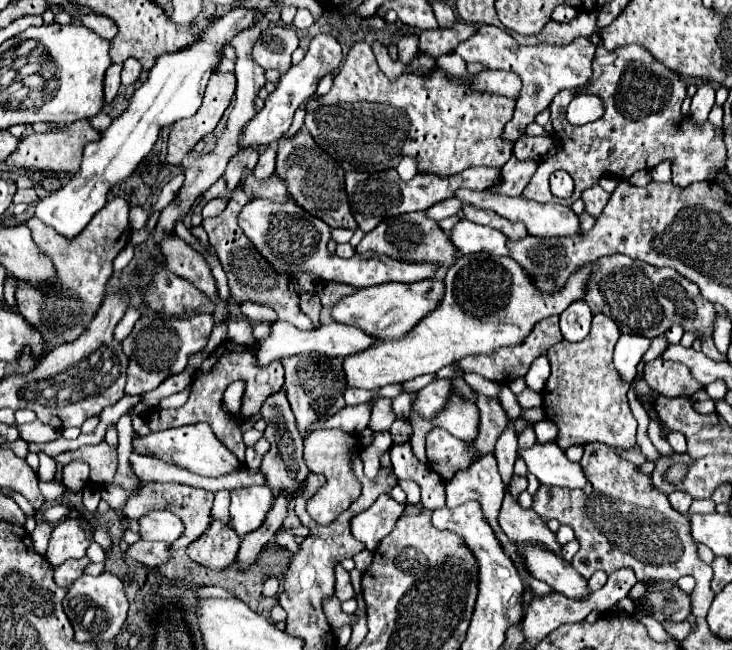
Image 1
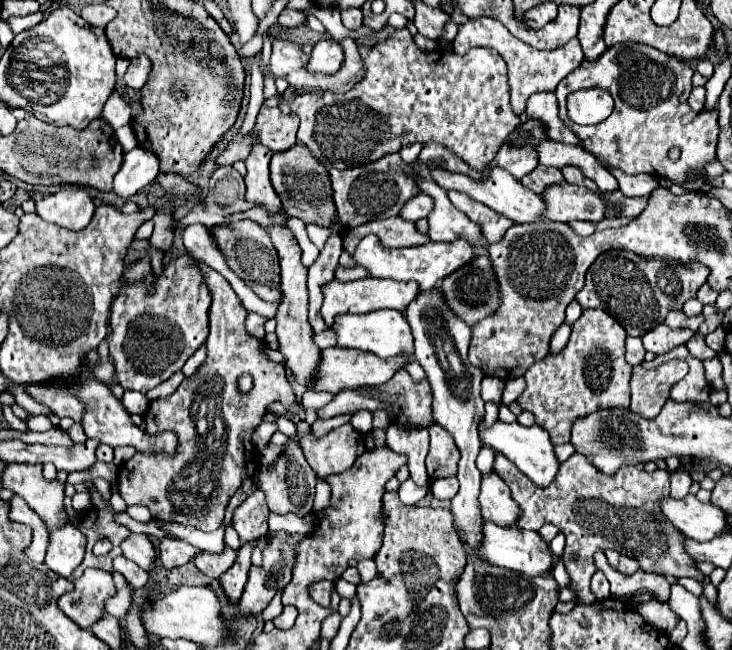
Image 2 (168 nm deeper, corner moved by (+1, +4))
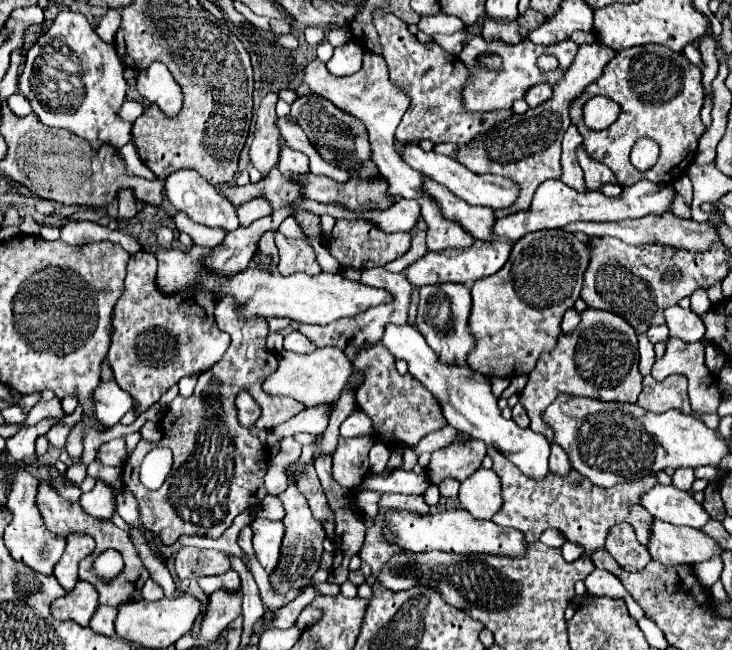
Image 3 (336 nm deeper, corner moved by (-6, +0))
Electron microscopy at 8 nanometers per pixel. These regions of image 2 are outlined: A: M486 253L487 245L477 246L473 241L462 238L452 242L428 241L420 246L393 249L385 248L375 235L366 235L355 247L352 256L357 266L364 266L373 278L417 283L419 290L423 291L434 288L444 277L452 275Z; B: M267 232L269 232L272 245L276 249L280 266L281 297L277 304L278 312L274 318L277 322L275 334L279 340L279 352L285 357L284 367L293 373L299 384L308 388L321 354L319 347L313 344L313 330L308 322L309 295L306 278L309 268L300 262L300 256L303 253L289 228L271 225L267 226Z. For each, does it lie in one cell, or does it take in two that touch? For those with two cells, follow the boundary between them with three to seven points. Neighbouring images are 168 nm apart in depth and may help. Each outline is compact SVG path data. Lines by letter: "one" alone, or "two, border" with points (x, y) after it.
A: one
B: one

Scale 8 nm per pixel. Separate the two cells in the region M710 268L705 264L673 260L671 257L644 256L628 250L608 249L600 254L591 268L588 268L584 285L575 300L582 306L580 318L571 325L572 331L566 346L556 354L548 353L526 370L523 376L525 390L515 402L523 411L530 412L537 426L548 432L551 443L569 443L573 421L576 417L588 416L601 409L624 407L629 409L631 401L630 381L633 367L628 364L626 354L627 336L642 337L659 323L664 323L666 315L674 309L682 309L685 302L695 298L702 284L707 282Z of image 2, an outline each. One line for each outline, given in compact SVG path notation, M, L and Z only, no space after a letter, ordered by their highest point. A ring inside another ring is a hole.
M608 249L588 268L584 285L575 300L583 309L600 309L613 316L626 330L627 336L642 337L657 324L664 323L671 310L682 309L685 302L695 298L709 275L710 268L696 261L685 263L671 257Z
M583 309L571 328L570 339L560 352L548 353L526 370L525 390L515 399L523 411L533 415L537 426L548 432L553 445L569 443L576 417L601 409L629 409L631 401L633 367L625 358L627 333L619 321L604 310Z

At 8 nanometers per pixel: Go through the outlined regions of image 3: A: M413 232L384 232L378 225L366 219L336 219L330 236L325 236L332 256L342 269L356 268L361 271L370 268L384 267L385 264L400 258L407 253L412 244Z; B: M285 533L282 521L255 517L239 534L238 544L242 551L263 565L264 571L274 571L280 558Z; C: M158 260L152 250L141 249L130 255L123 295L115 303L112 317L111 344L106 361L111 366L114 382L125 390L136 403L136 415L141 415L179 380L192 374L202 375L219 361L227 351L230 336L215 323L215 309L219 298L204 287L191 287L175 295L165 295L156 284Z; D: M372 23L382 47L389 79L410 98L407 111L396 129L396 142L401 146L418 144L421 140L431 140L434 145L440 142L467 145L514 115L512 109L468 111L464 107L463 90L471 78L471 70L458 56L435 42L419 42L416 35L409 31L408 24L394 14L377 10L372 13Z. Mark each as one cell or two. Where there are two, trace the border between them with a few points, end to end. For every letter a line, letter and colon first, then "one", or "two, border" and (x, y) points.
A: one
B: two, border (250, 525), (251, 545), (254, 556)
C: one
D: one

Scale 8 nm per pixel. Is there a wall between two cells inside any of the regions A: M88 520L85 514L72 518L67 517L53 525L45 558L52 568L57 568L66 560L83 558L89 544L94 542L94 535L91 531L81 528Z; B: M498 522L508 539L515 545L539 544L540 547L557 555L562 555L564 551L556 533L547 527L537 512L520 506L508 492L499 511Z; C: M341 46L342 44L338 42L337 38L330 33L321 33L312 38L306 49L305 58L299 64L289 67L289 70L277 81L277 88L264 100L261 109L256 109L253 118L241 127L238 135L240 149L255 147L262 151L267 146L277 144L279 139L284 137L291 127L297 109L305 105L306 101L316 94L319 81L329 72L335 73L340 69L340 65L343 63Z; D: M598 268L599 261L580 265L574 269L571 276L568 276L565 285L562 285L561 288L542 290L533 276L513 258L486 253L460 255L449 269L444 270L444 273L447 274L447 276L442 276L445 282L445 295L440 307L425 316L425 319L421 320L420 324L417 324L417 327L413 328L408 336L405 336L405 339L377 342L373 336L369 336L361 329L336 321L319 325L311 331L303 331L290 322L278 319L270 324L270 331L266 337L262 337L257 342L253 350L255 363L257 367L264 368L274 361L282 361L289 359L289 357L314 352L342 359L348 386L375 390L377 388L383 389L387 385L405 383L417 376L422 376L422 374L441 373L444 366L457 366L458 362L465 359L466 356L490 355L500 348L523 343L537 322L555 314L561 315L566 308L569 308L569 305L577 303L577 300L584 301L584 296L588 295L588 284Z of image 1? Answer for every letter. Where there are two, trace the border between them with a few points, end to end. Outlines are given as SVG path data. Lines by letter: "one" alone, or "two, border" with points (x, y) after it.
A: one
B: one
C: one
D: two, border (377, 342), (359, 351), (342, 359)

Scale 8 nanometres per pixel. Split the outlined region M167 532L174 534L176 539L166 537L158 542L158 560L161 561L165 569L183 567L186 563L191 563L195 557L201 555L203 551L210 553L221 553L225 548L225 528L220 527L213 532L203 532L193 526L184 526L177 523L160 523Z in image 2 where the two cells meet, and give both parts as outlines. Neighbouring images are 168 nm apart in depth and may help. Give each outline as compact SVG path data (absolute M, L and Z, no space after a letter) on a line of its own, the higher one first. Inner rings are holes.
M160 523L167 532L174 534L176 539L184 540L191 546L198 547L205 552L221 553L225 548L225 528L220 527L213 532L203 532L193 526L177 523Z
M166 537L157 544L158 560L161 561L165 569L183 567L186 563L191 563L195 557L201 555L203 550L191 546L184 540Z

